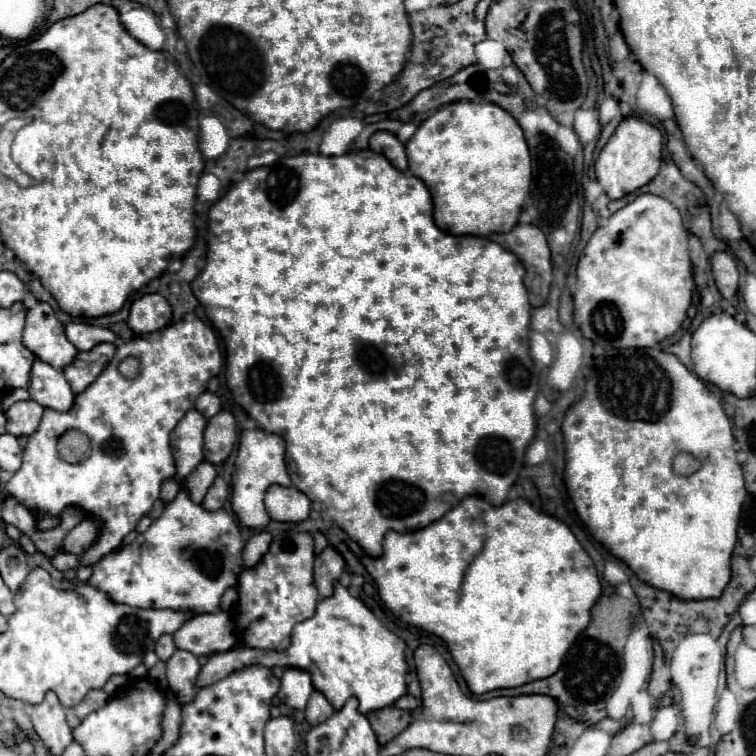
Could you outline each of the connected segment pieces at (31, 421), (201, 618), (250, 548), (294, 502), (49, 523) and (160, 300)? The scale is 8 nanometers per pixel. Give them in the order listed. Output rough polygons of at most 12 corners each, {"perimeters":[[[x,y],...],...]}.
{"perimeters":[[[35,400],[15,402],[7,410],[7,432],[31,436],[43,406]],[[223,610],[197,614],[173,634],[195,656],[223,652],[237,642]],[[269,532],[251,536],[243,550],[243,568],[255,566],[269,550]],[[271,486],[265,510],[277,522],[303,522],[311,500],[293,486]],[[39,514],[35,520],[37,530],[57,528],[61,524],[59,516]],[[145,294],[127,318],[135,334],[163,330],[171,306],[161,294]]]}

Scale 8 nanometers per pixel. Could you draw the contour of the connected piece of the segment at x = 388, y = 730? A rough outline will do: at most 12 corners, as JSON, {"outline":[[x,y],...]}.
{"outline":[[395,706],[367,714],[381,746],[409,726],[409,712]]}

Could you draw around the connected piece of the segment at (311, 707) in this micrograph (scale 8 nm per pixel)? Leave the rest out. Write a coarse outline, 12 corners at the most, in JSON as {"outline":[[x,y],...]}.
{"outline":[[313,692],[305,716],[311,726],[325,722],[333,706],[321,692]]}

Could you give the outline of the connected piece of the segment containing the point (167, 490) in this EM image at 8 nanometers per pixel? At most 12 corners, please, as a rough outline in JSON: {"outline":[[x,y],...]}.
{"outline":[[163,482],[161,500],[169,504],[177,496],[177,482]]}

